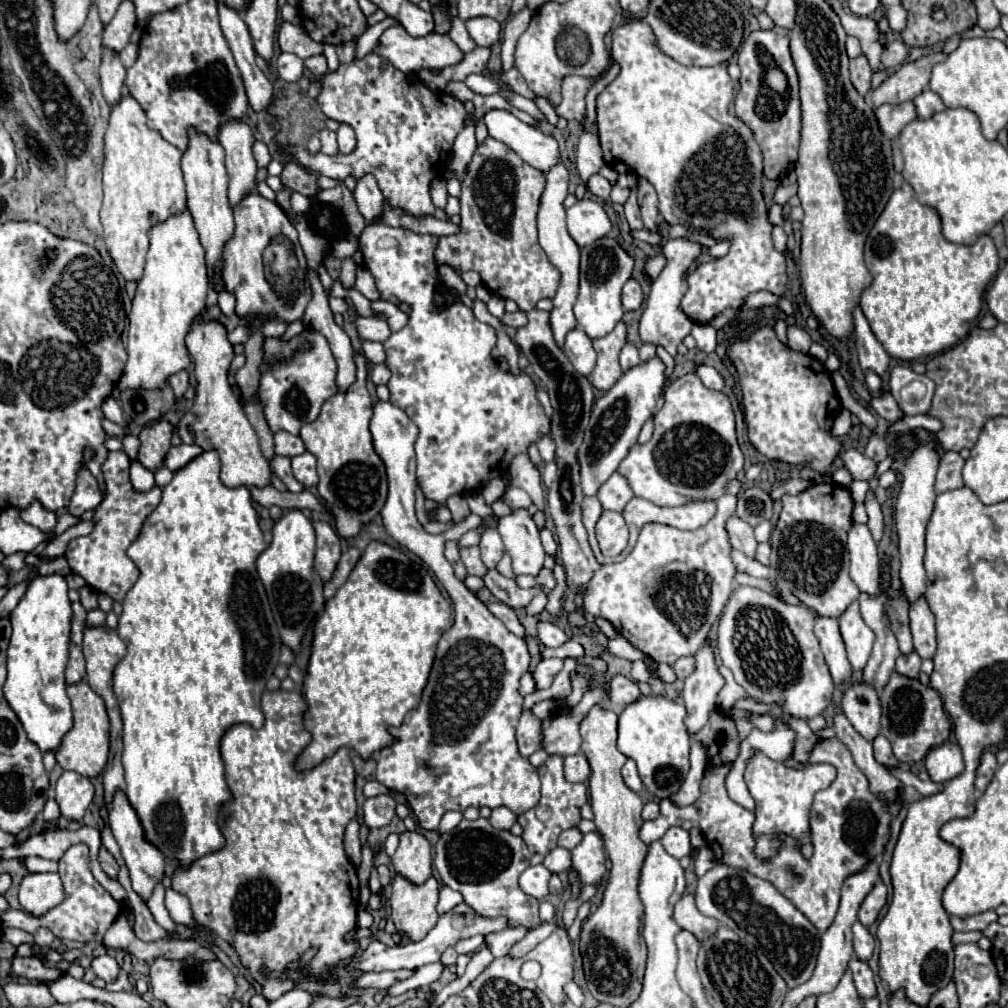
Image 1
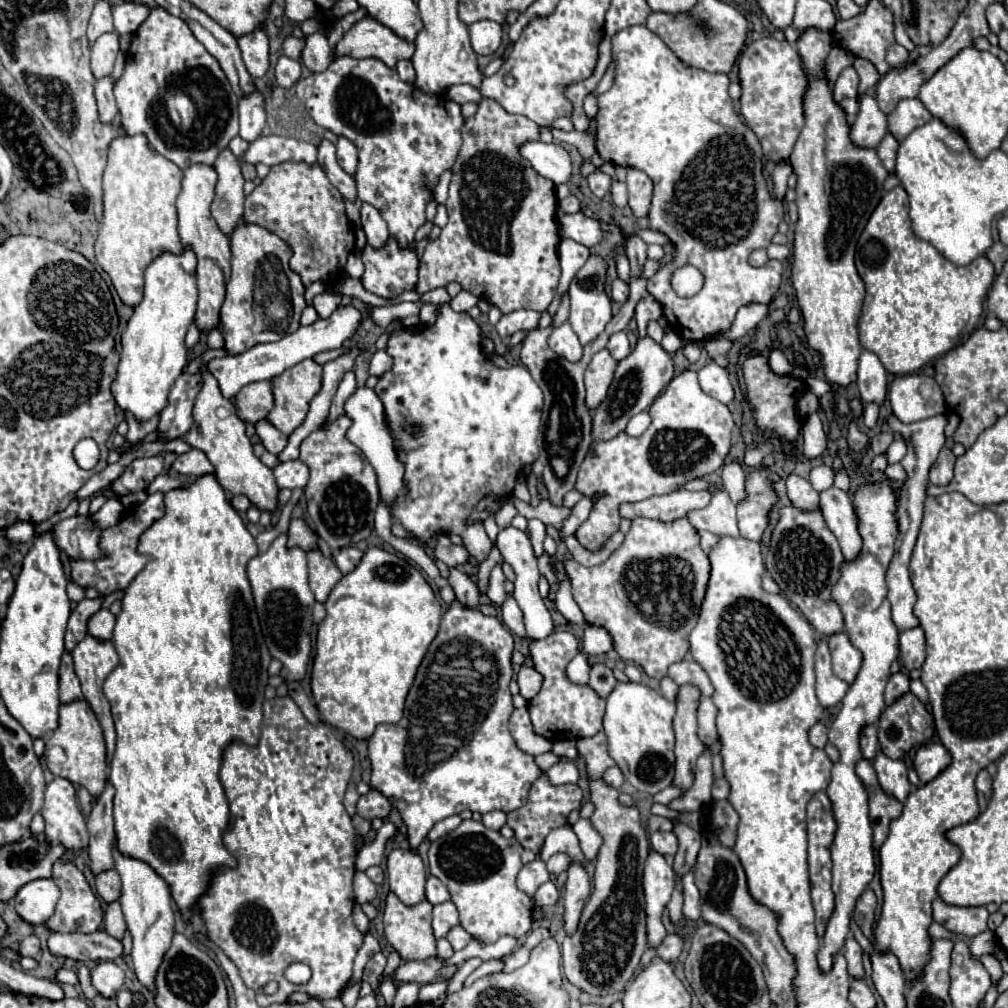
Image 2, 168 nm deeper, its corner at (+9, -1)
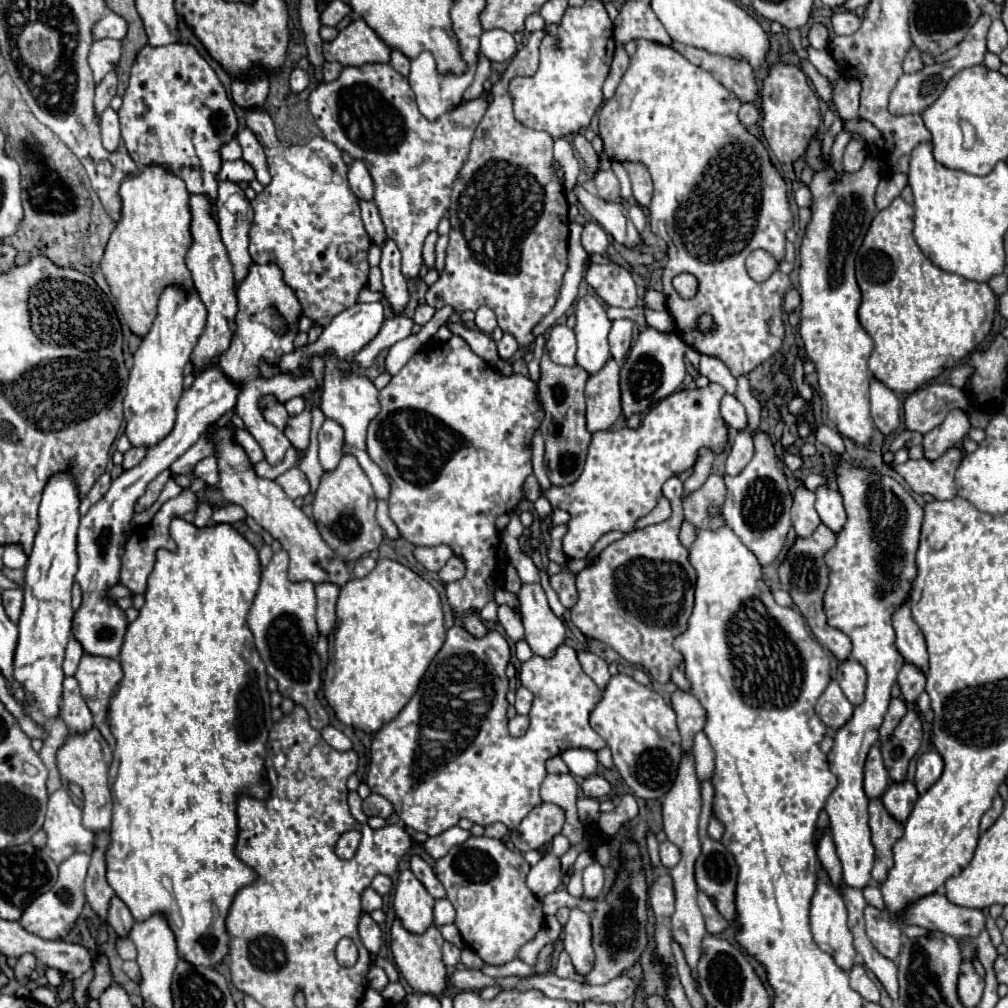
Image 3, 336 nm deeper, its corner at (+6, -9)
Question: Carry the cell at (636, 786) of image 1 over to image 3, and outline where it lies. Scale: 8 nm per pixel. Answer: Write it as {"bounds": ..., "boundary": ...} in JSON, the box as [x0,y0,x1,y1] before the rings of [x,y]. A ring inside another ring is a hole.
{"bounds":[581,774,613,800],"boundary":[[[595,774],[595,776],[589,776],[589,778],[583,780],[581,790],[583,790],[583,794],[589,796],[589,798],[603,800],[603,798],[607,798],[607,796],[611,794],[613,786],[611,786],[603,776],[597,776],[597,774]]]}

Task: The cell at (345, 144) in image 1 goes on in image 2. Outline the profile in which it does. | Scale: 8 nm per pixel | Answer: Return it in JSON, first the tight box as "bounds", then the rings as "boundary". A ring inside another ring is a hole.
{"bounds":[336,136,358,176],"boundary":[[[340,136],[338,144],[336,144],[336,154],[338,154],[338,164],[342,166],[342,170],[346,170],[352,176],[356,166],[358,166],[358,150],[356,150],[356,146],[350,140]]]}

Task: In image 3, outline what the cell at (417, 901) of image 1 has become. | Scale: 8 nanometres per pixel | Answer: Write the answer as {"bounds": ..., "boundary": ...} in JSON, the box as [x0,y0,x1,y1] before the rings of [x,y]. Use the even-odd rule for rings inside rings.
{"bounds":[391,918,447,994],"boundary":[[[395,918],[393,928],[391,928],[391,952],[395,958],[397,968],[401,970],[403,978],[407,984],[423,994],[439,994],[447,984],[445,984],[445,964],[441,960],[441,946],[443,946],[443,936],[435,926],[429,926],[423,934],[413,934],[403,928],[401,920]]]}

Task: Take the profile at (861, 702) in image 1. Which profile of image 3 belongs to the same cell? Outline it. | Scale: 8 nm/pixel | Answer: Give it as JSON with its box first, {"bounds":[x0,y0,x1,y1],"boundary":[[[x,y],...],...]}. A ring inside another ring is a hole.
{"bounds":[865,744,889,798],"boundary":[[[875,744],[869,750],[867,762],[865,762],[865,794],[869,798],[877,798],[885,792],[885,786],[889,786],[889,774],[883,766],[881,748],[879,744]]]}

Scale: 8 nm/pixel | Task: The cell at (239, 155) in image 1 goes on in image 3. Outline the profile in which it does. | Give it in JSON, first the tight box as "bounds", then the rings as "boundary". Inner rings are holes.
{"bounds":[215,180,253,282],"boundary":[[[221,180],[215,208],[217,208],[221,240],[227,248],[235,280],[241,282],[241,278],[245,278],[245,274],[247,274],[249,262],[253,262],[247,252],[249,228],[253,222],[251,204],[249,204],[245,192],[235,182]]]}

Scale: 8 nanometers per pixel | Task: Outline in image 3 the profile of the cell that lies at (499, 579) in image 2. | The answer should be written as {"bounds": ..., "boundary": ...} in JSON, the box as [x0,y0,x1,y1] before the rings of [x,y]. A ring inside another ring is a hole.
{"bounds":[497,604,523,642],"boundary":[[[501,604],[499,610],[497,610],[497,616],[499,616],[499,624],[505,628],[507,636],[517,642],[523,638],[523,624],[521,620],[515,616],[515,612],[507,606],[507,604]]]}

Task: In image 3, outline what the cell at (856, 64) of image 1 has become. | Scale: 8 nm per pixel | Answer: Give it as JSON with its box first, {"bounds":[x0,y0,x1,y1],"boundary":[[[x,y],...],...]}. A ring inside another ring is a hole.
{"bounds":[833,76,861,120],"boundary":[[[841,76],[835,82],[833,102],[835,102],[837,114],[843,120],[849,120],[849,118],[855,118],[857,116],[857,110],[859,110],[859,94],[861,94],[861,84],[857,80],[847,78],[847,76]]]}

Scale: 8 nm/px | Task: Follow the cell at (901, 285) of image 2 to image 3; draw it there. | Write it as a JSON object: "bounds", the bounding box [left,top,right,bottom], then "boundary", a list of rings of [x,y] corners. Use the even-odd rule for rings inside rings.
{"bounds":[857,196,997,394],"boundary":[[[901,196],[891,202],[889,208],[881,210],[859,248],[857,254],[857,282],[863,292],[859,306],[859,322],[873,338],[873,352],[869,358],[871,374],[889,386],[893,392],[911,394],[921,388],[923,382],[937,378],[943,370],[959,366],[989,334],[997,296],[987,282],[967,280],[935,266],[913,240],[913,206]]]}

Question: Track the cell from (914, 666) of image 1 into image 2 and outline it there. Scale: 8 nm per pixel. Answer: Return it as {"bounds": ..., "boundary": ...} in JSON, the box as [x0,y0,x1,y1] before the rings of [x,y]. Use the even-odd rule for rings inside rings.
{"bounds":[886,672,910,706],"boundary":[[[904,672],[890,676],[886,684],[886,706],[890,706],[890,702],[898,700],[902,694],[908,694],[908,692],[910,692],[910,680]]]}

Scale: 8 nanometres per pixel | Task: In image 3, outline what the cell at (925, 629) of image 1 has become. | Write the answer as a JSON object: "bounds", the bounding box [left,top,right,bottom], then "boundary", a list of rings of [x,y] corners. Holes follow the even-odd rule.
{"bounds":[897,662,925,704],"boundary":[[[907,662],[899,676],[897,676],[897,682],[901,686],[901,694],[903,694],[903,700],[907,704],[913,704],[917,700],[917,696],[923,692],[925,688],[925,674],[911,662]]]}

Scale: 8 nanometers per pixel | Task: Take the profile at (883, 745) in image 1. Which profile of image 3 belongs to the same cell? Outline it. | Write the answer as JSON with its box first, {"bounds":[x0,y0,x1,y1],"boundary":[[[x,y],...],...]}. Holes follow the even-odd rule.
{"bounds":[881,780,919,822],"boundary":[[[905,780],[905,782],[891,782],[885,790],[885,794],[881,796],[881,800],[893,818],[897,818],[899,822],[905,822],[917,796],[919,794],[917,794],[915,786],[909,780]]]}

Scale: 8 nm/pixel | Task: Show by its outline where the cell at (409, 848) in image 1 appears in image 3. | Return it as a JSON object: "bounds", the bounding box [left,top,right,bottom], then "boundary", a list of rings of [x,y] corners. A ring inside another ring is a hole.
{"bounds":[393,870,435,934],"boundary":[[[411,870],[399,872],[393,908],[409,932],[421,934],[433,924],[433,904],[435,900]]]}

